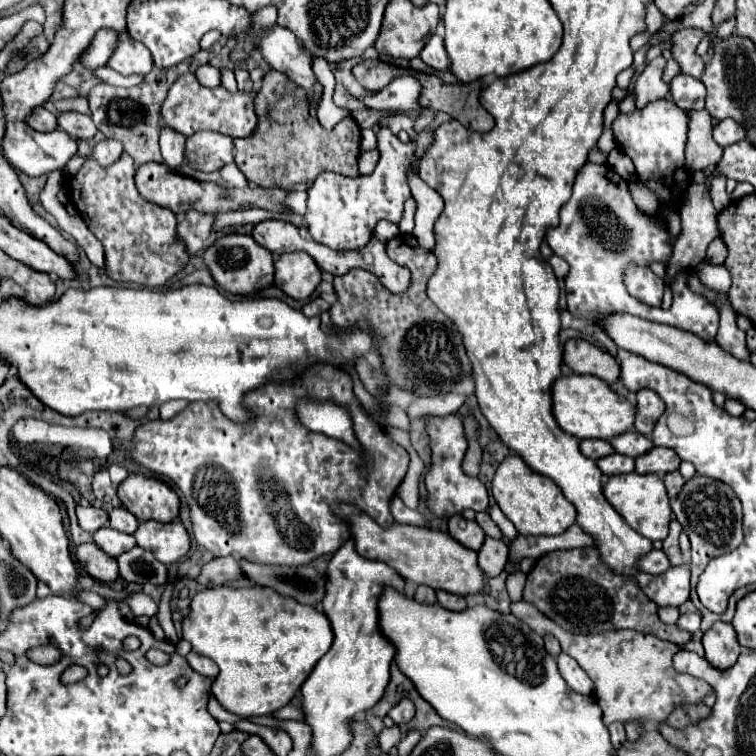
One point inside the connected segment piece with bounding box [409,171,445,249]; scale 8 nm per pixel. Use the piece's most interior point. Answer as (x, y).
(430, 204)

